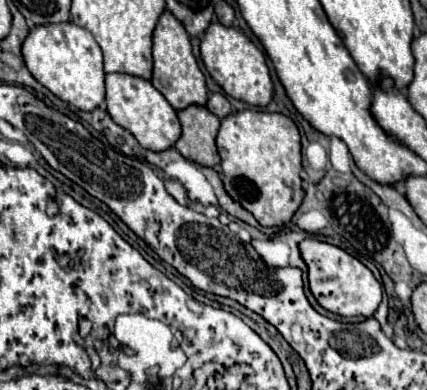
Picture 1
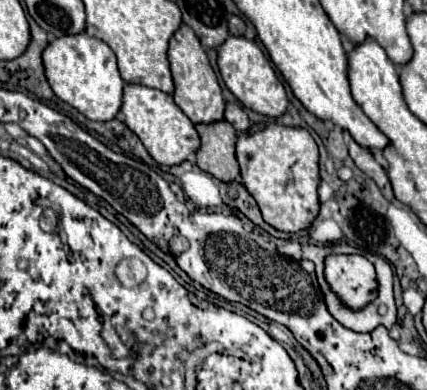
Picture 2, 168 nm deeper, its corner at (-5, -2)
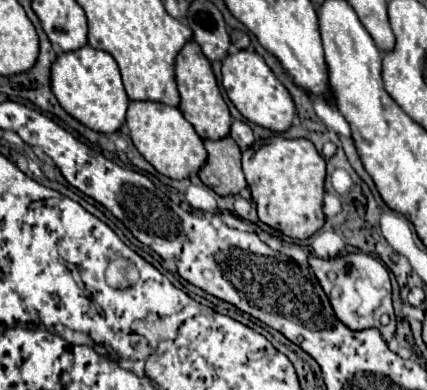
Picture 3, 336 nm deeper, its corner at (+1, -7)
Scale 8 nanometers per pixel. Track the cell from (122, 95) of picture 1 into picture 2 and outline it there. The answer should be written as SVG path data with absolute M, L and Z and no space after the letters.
M128 83L124 87L124 99L122 99L122 109L120 111L124 115L124 123L140 137L146 151L160 165L166 165L166 167L180 165L182 161L190 159L200 147L200 137L198 137L198 131L196 131L194 123L174 103L172 95L168 95L164 91Z

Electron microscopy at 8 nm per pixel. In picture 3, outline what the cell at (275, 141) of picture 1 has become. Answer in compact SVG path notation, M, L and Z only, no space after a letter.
M276 136L260 148L248 148L242 152L242 172L246 176L252 200L256 202L258 218L264 224L298 240L310 238L322 228L326 164L310 140L284 140L282 136Z

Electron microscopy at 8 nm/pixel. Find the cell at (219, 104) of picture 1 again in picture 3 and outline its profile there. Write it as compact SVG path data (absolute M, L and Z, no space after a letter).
M232 122L230 126L230 138L244 150L254 144L254 134L246 122Z

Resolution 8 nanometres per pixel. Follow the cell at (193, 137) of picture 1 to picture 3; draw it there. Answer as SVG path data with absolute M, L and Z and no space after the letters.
M226 136L222 140L204 140L208 152L206 164L200 168L198 178L220 196L238 194L246 188L246 180L240 168L240 148Z

